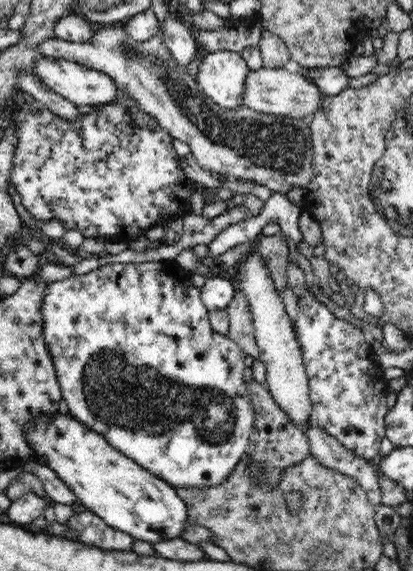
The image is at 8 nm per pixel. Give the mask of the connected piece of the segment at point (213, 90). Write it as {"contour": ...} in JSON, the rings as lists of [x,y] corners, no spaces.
{"contour":[[[230,50],[203,53],[195,67],[197,82],[221,109],[240,109],[248,66],[241,54]]]}

